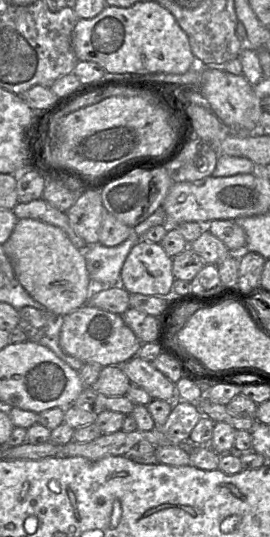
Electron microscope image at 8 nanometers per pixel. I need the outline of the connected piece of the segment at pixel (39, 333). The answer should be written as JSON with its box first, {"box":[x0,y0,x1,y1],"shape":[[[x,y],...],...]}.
{"box":[18,306,83,371],"shape":[[[30,306],[19,309],[18,313],[18,327],[26,334],[29,341],[48,347],[76,371],[83,367],[82,361],[66,353],[60,345],[64,316]]]}

